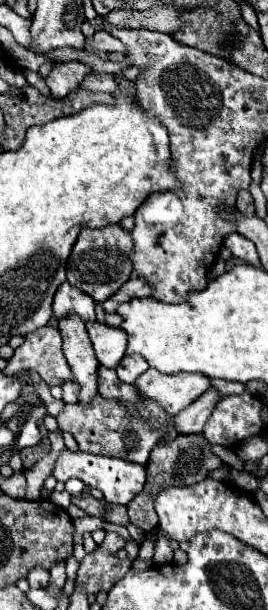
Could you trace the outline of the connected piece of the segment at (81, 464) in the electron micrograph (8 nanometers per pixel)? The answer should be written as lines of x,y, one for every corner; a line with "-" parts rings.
64,449
62,455
58,457
52,475
58,481
68,481
70,477
78,477
88,487
100,489
108,503
122,503
122,505
126,505
138,491
142,491
142,485
144,485
144,465
122,461
122,459
116,459
116,457
92,455
92,453
84,453
84,451
72,453
68,449

